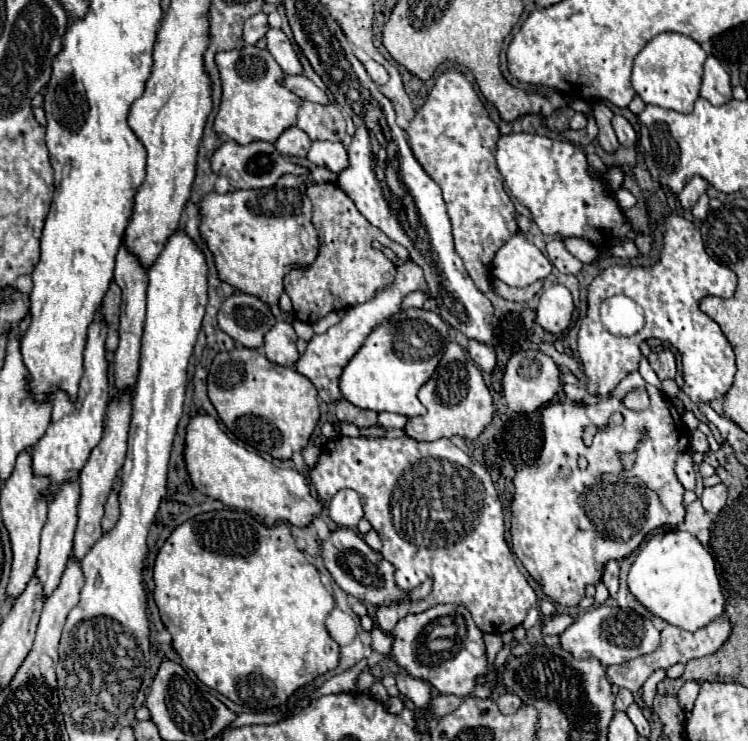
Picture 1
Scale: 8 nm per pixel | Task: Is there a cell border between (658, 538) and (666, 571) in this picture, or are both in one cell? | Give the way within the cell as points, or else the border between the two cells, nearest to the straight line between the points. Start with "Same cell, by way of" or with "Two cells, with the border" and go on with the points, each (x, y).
Same cell, by way of (659, 559)

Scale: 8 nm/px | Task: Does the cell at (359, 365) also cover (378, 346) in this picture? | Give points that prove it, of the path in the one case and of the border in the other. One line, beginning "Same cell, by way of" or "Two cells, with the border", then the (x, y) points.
Same cell, by way of (361, 359), (373, 352)

